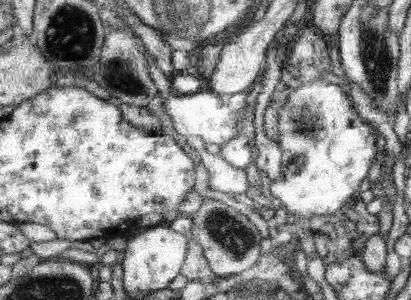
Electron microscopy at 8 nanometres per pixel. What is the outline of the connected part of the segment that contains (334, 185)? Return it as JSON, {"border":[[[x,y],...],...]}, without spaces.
{"border":[[[318,79],[306,83],[288,96],[280,114],[280,145],[283,149],[283,178],[273,181],[270,191],[298,219],[310,219],[314,215],[334,215],[360,191],[360,185],[368,178],[370,167],[378,157],[378,138],[374,128],[356,109],[353,98],[336,83]]]}

